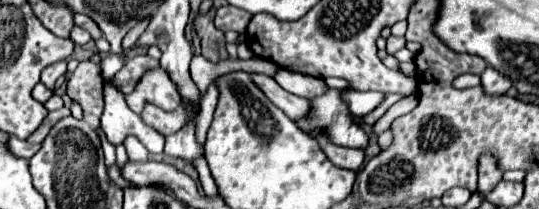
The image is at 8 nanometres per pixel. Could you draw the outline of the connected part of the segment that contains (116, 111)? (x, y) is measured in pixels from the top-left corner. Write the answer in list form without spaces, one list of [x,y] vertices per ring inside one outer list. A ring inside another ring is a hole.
[[[114,78],[104,80],[104,102],[106,108],[100,122],[102,132],[106,134],[110,144],[120,146],[128,136],[136,136],[148,148],[148,152],[162,154],[164,136],[146,126],[142,118],[128,108],[126,96],[120,92],[120,88],[114,88]]]

